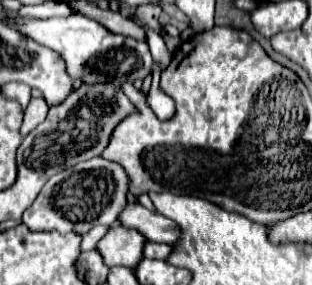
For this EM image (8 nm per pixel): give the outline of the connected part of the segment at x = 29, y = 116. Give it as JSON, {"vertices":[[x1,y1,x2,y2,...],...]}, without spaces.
{"vertices":[[32,99,30,107,26,107,24,111,24,123,22,123,22,135,28,135,34,127,38,127,38,123,42,123,46,117,46,107,44,107,44,99]]}

